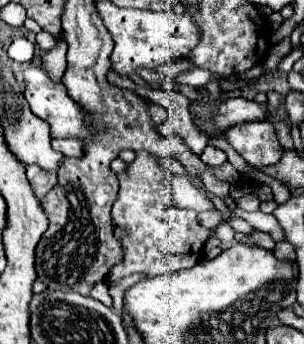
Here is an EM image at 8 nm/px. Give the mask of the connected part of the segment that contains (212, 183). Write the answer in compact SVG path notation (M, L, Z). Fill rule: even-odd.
M203 170L203 172L199 172L199 178L203 180L205 188L207 188L211 194L215 194L215 196L219 196L219 198L227 196L227 192L229 192L227 184L221 182L221 180L217 180L217 178L211 174L211 170Z

